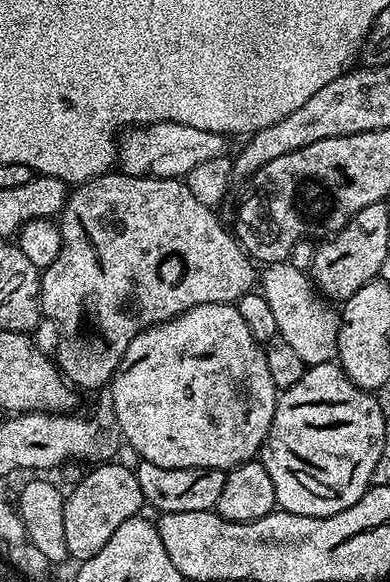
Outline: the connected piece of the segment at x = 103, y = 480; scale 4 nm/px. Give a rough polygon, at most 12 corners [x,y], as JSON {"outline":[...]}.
{"outline":[[96,463],[65,496],[65,546],[93,558],[144,503],[130,467]]}

